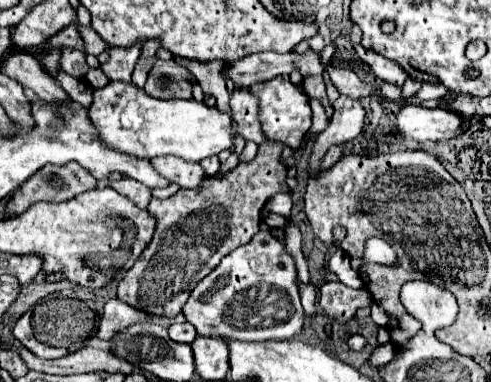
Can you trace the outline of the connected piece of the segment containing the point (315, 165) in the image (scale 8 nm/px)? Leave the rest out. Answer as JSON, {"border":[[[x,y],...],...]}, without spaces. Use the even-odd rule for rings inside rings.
{"border":[[[341,95],[335,103],[333,103],[333,117],[329,127],[319,133],[315,137],[315,145],[313,145],[313,155],[311,155],[311,169],[309,175],[315,175],[317,171],[321,171],[319,167],[319,159],[323,157],[323,153],[331,147],[331,145],[341,145],[347,143],[351,139],[355,139],[361,131],[363,131],[363,119],[365,119],[365,109],[361,105],[359,99],[353,99],[349,95]]]}

